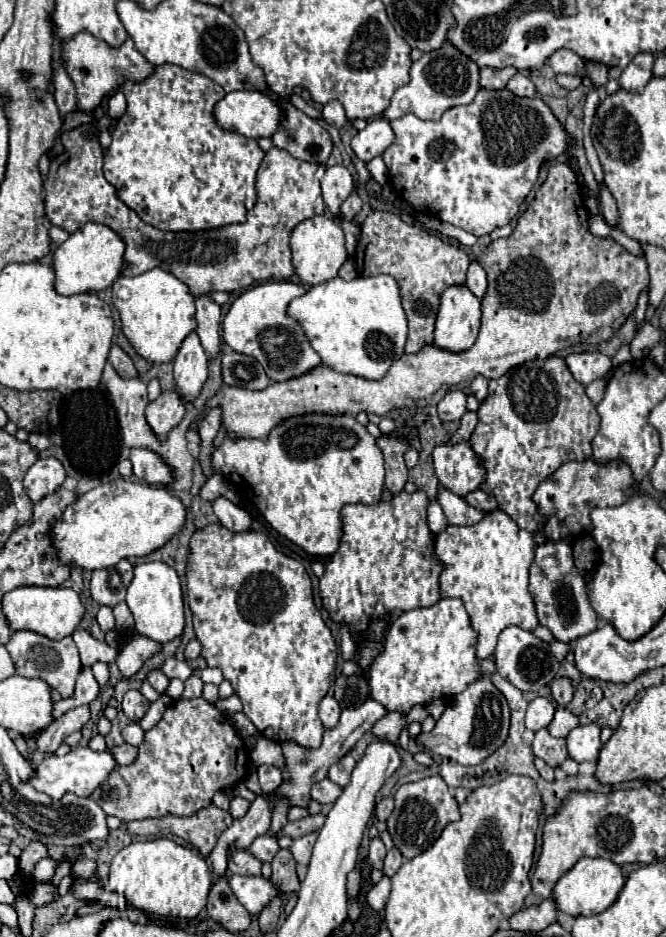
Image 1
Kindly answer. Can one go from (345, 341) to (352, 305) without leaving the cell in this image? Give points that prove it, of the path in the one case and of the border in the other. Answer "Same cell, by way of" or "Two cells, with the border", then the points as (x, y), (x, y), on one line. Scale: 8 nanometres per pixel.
Same cell, by way of (345, 322)

